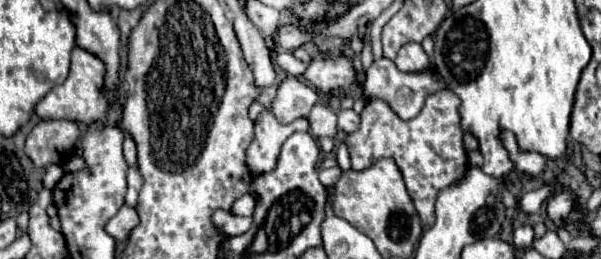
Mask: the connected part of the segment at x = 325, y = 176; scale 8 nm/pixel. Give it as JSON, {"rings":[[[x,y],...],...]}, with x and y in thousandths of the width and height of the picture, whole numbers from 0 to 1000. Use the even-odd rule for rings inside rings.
{"rings":[[[551,645],[551,653],[531,660],[531,699],[534,699],[541,722],[551,722],[564,683],[567,683],[567,653],[564,653],[564,645]]]}

